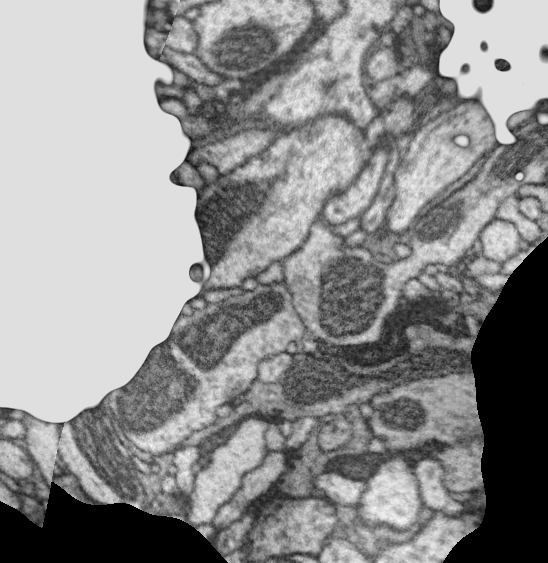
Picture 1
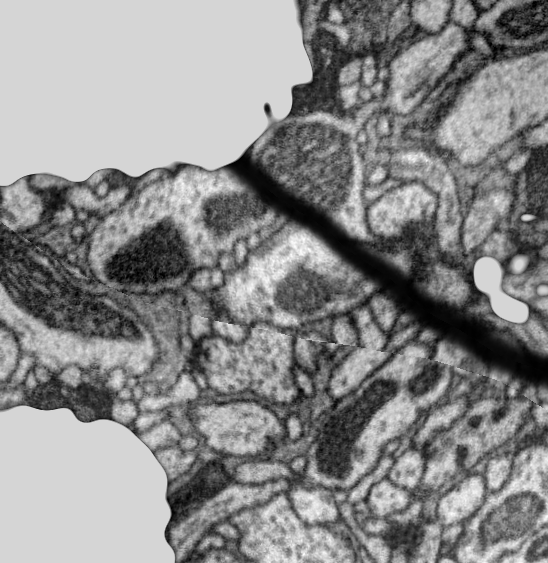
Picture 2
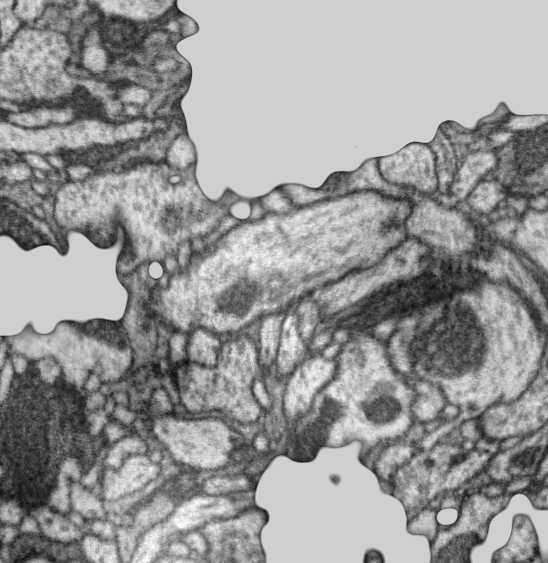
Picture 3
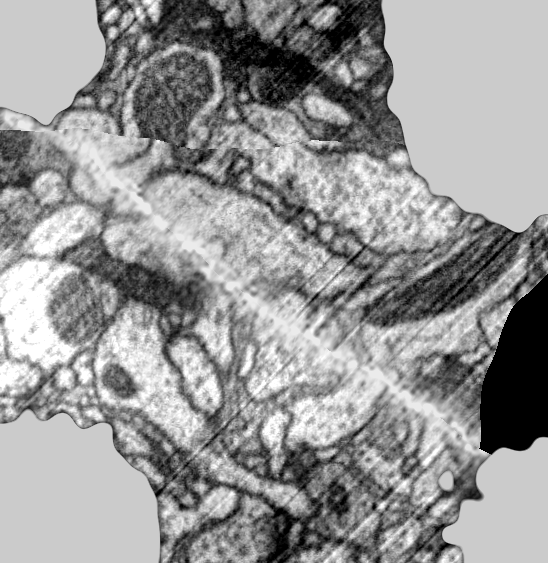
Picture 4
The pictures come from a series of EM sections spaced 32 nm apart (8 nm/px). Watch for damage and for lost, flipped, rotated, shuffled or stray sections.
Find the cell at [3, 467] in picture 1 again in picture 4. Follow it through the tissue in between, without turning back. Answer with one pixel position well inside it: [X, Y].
[497, 325]

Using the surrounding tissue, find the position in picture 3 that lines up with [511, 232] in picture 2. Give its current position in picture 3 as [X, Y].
[501, 182]

